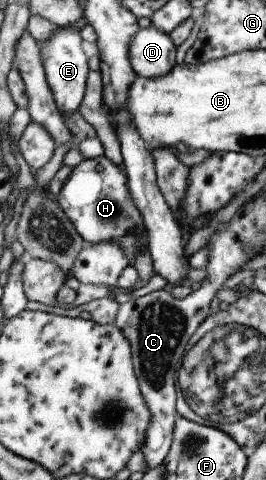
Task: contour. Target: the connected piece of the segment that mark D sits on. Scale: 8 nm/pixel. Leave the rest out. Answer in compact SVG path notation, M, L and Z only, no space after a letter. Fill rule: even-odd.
M148 26L140 28L130 43L130 61L134 71L143 78L162 77L174 69L176 45L167 33Z

